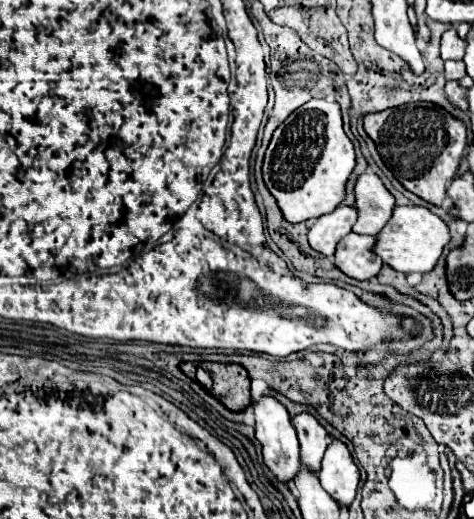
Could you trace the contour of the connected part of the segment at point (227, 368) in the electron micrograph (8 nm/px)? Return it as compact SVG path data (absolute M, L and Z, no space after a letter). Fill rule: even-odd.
M180 363L180 369L184 375L192 379L196 369L202 367L204 371L210 373L212 377L212 389L210 393L222 401L228 409L232 411L242 411L250 405L250 377L242 365L232 365L232 363Z

